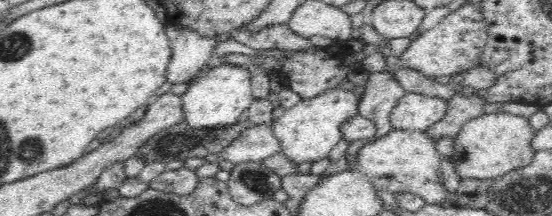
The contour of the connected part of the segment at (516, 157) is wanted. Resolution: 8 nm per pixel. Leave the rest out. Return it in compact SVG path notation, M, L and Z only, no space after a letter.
M500 111L471 119L463 125L453 144L449 161L462 180L497 180L499 177L531 164L536 150L531 142L536 130L528 118Z

